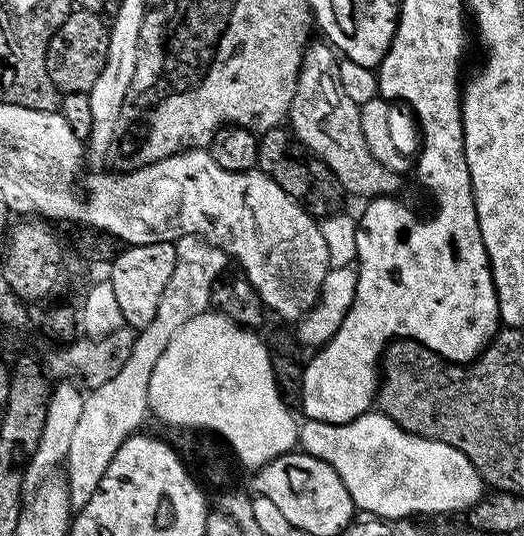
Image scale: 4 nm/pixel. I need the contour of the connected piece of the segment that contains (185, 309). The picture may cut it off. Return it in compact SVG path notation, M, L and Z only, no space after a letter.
M198 235L180 237L175 243L175 252L177 265L173 265L173 277L169 277L169 285L165 285L165 293L161 293L161 301L157 301L157 313L153 313L153 321L149 321L149 325L136 334L129 361L125 361L125 366L117 372L117 377L109 377L105 385L94 388L86 396L81 419L70 440L65 460L65 482L72 508L84 507L89 497L97 493L97 485L101 485L101 477L105 477L105 469L109 469L113 453L117 453L123 442L136 434L142 428L139 426L149 419L147 402L153 365L157 365L161 353L165 353L165 345L173 341L177 329L212 306L211 290L224 274L223 266L229 263L229 257L224 251L205 242Z

